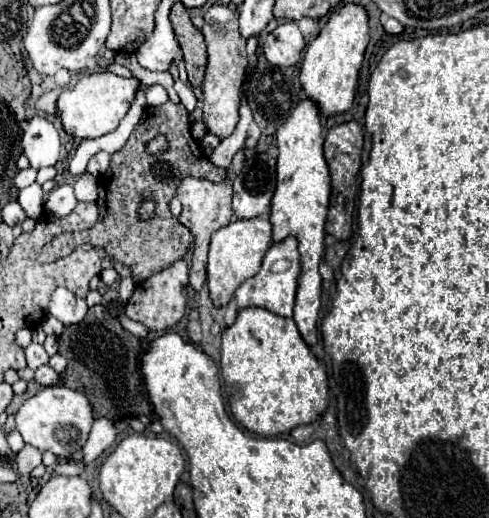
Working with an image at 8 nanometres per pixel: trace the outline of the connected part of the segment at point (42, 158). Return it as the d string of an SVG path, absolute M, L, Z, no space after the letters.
M33 117L27 121L21 147L33 169L53 167L59 161L61 141L53 123L45 117Z

